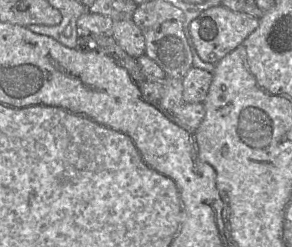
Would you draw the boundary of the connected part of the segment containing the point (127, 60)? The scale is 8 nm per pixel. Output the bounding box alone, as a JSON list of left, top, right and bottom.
[77,32,147,85]

